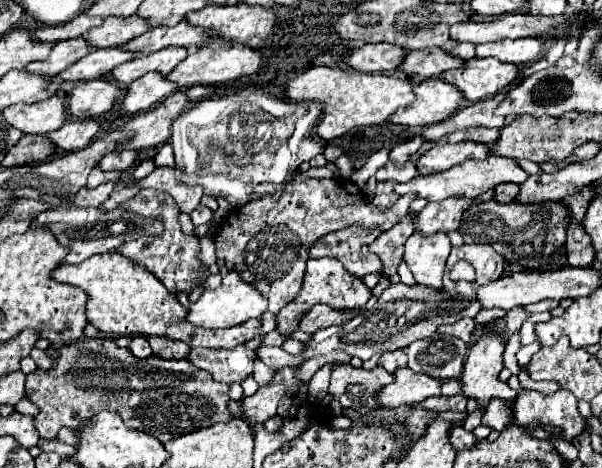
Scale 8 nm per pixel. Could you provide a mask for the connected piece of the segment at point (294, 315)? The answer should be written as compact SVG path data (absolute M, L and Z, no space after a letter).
M320 258L320 260L308 260L308 268L304 274L304 282L302 288L298 292L298 296L280 310L278 314L278 332L282 336L288 336L290 332L296 330L298 320L314 306L314 304L323 303L332 306L335 309L354 309L362 307L370 298L370 290L362 284L362 280L358 276L352 276L338 260L334 258Z

